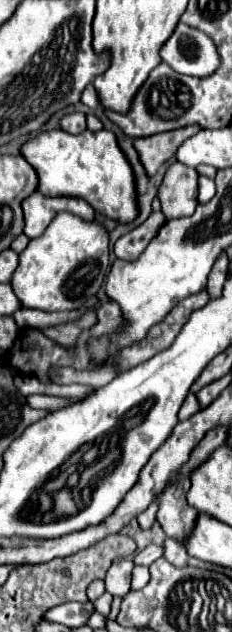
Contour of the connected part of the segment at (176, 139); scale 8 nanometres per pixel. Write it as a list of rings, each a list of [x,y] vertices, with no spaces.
[[[188,125],[188,127],[174,129],[174,131],[166,131],[166,133],[136,139],[134,147],[140,153],[140,159],[146,167],[146,173],[154,175],[160,169],[160,165],[174,155],[178,145],[182,145],[182,141],[186,137],[192,137],[198,131],[200,131],[198,125]]]

